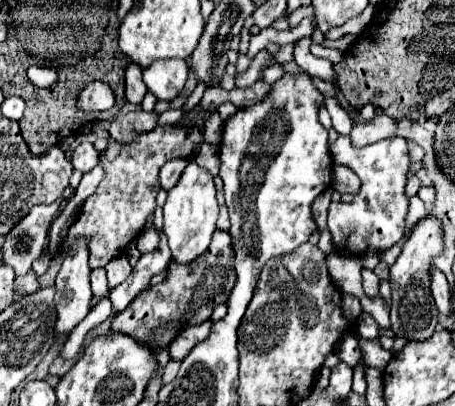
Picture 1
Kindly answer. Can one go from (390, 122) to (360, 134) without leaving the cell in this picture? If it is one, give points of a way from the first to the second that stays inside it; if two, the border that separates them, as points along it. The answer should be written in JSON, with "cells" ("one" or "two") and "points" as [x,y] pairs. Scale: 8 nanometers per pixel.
{"cells":"one","points":[[375,130]]}

